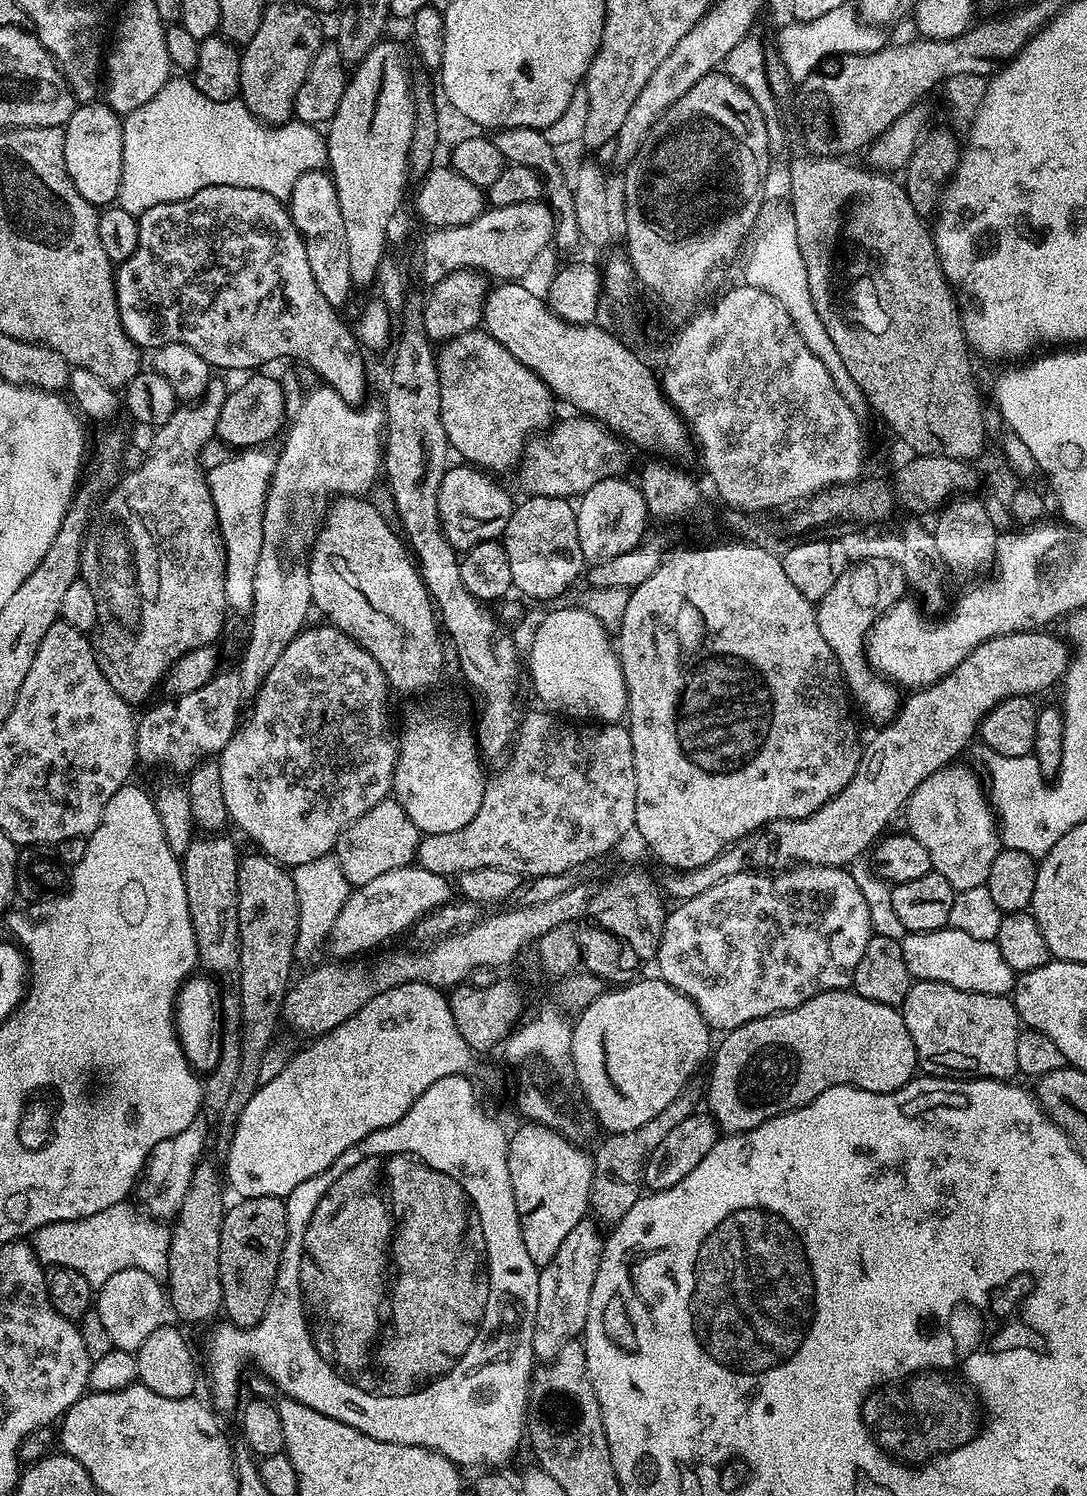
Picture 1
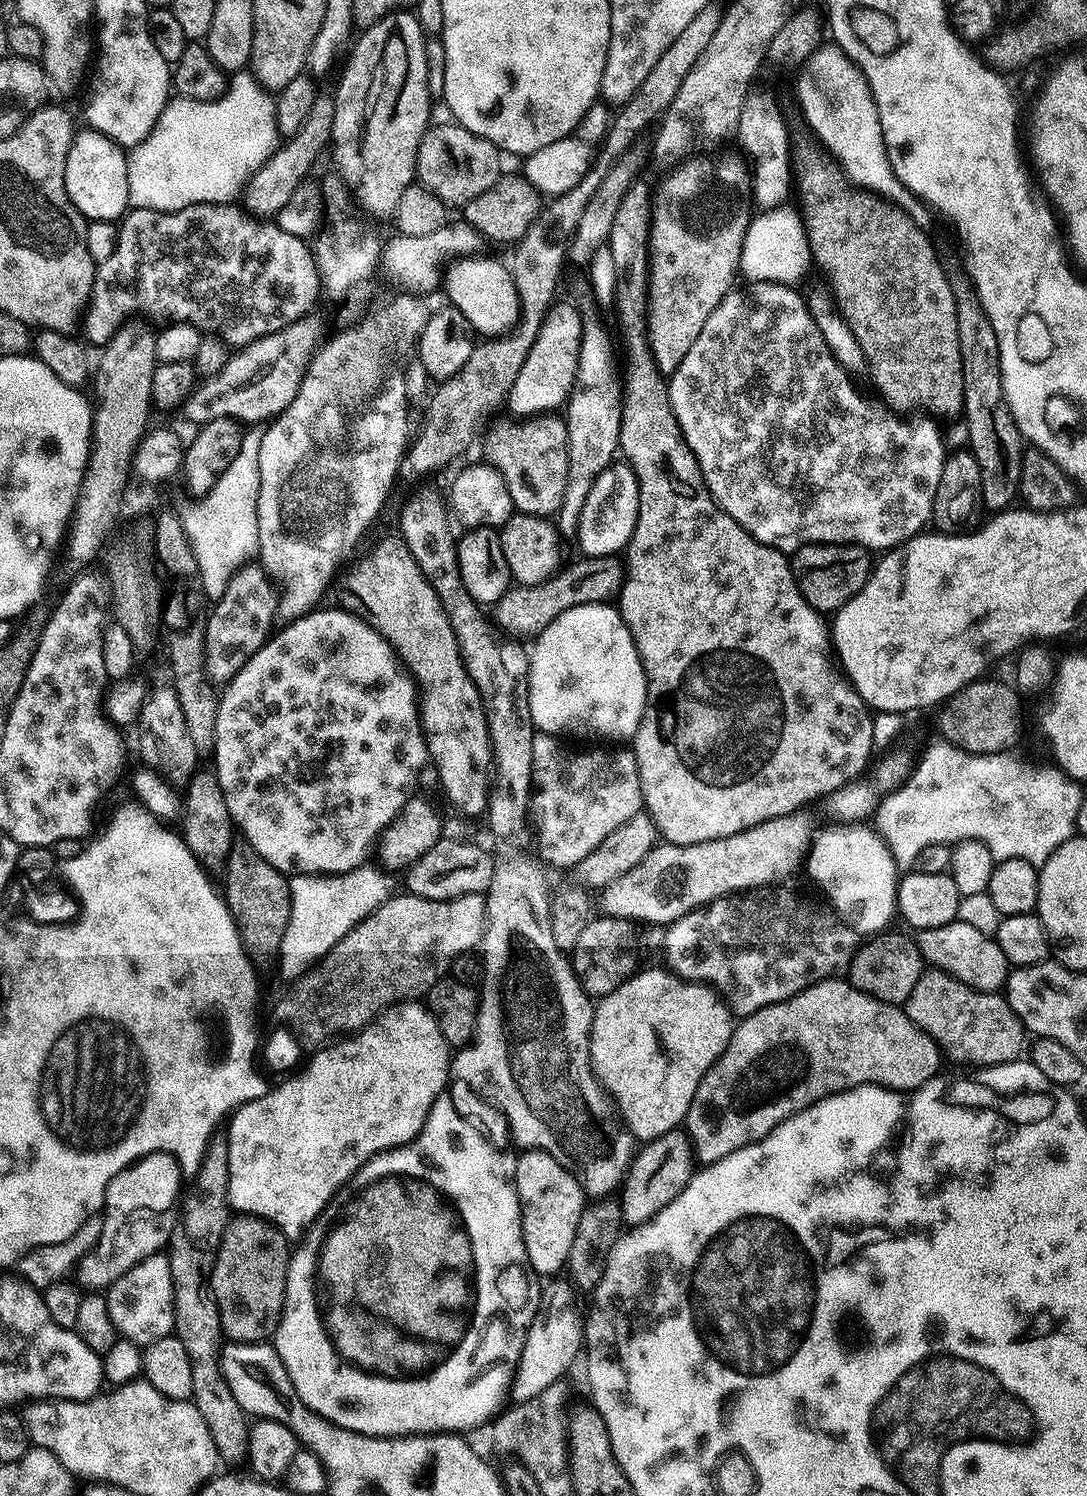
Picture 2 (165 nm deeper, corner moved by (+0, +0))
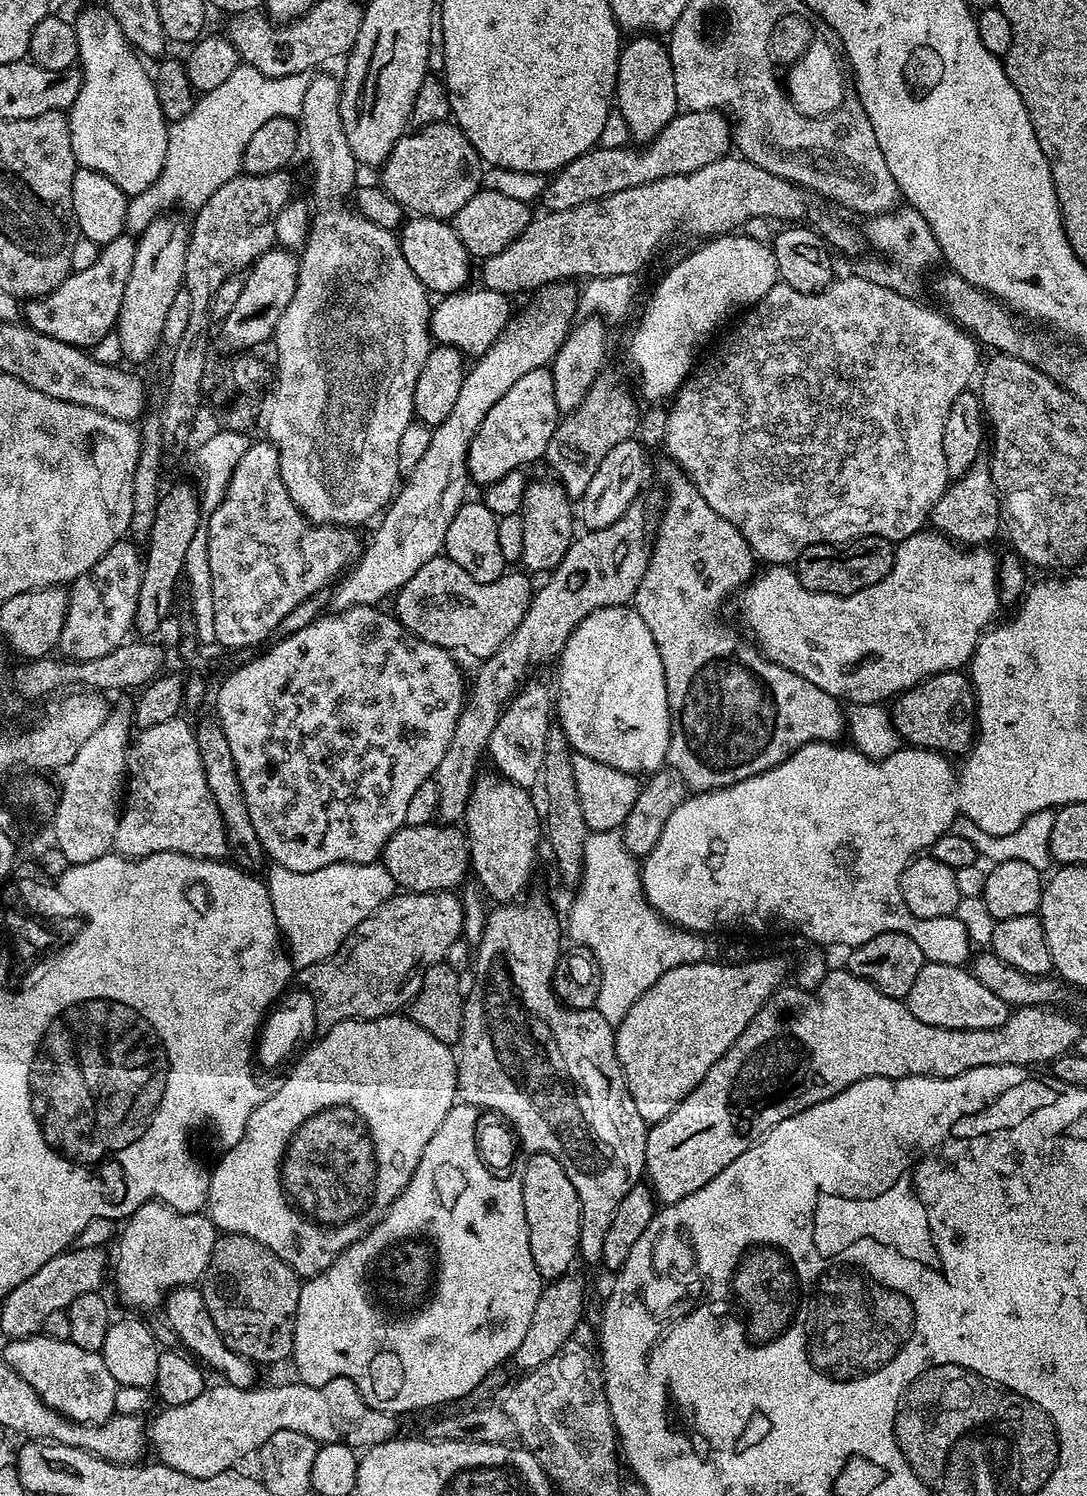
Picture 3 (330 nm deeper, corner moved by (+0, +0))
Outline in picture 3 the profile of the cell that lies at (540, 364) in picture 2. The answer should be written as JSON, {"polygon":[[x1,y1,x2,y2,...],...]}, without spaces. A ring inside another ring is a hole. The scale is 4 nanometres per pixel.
{"polygon":[[548,368,530,370,490,408,468,451,468,475,480,486,498,482,519,468,527,469,548,451,548,443,558,423,554,378]]}

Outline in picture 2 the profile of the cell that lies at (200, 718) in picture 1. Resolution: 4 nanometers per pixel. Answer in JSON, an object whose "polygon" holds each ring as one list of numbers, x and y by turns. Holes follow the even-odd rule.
{"polygon":[[256,562,245,563,230,578,230,586,222,598,211,605,206,626,206,670,213,685,223,686,242,670,242,666,257,652,273,631,272,620,277,619,278,588,271,576]]}

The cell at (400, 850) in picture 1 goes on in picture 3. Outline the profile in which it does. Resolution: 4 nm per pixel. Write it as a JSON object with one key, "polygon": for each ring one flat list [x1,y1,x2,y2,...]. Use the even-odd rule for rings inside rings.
{"polygon":[[638,498,618,522,585,531,585,536,577,535,562,562,545,579,549,580,535,589,530,606,514,634,510,634,506,643,481,663,484,665,477,670,476,677,473,680,471,677,470,693,454,726,454,738,446,754,442,754,442,762,438,762,434,777,438,790,435,819,439,823,452,826,463,821,472,785,481,771,480,759,485,759,488,750,490,734,494,734,504,708,525,683,528,667,547,656,559,657,572,631,592,611,627,605,635,597,642,574,646,574,653,524,643,499]]}

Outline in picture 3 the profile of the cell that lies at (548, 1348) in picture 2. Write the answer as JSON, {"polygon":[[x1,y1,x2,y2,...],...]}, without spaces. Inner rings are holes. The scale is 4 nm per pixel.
{"polygon":[[334,1378,330,1382,326,1382,322,1386,310,1386,293,1382,293,1384,276,1384,273,1388,260,1388,261,1386,253,1386,251,1388,239,1388,227,1382,216,1382,213,1386,205,1387,202,1394,198,1394,198,1398,194,1398,194,1402,186,1402,186,1406,174,1406,173,1408,165,1407,164,1412,160,1412,153,1418,152,1424,150,1420,150,1448,156,1451,155,1459,159,1463,165,1464,167,1468,173,1468,175,1472,182,1474,190,1474,194,1478,214,1478,214,1474,222,1474,223,1472,231,1472,237,1467,239,1460,244,1460,248,1455,259,1453,262,1442,266,1442,266,1438,271,1438,273,1434,278,1434,278,1430,294,1430,298,1434,306,1434,306,1438,315,1440,317,1445,322,1444,349,1444,350,1447,357,1450,367,1450,378,1446,387,1440,397,1439,400,1428,401,1417,391,1412,383,1412,382,1410,374,1410,368,1405,364,1393,358,1390,358,1386,354,1386,354,1382,350,1382,350,1378]]}

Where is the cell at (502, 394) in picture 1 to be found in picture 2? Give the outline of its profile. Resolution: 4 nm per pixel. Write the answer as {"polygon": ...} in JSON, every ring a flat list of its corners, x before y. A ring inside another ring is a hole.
{"polygon":[[541,414,531,418,513,422,511,419,500,420,488,432,488,441,484,444,487,463,493,464,502,474,506,482,506,490,510,490,513,509,526,516,542,516,552,518,559,513,564,504,566,490,566,470,568,469,568,426,556,414]]}

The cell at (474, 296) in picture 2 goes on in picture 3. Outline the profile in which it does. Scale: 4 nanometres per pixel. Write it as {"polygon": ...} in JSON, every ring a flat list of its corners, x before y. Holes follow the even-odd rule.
{"polygon":[[433,216,407,219,399,229,398,239,402,258,406,258,410,270,414,270,429,293,451,294,469,287,468,275,472,272,473,261,448,220,435,220]]}

